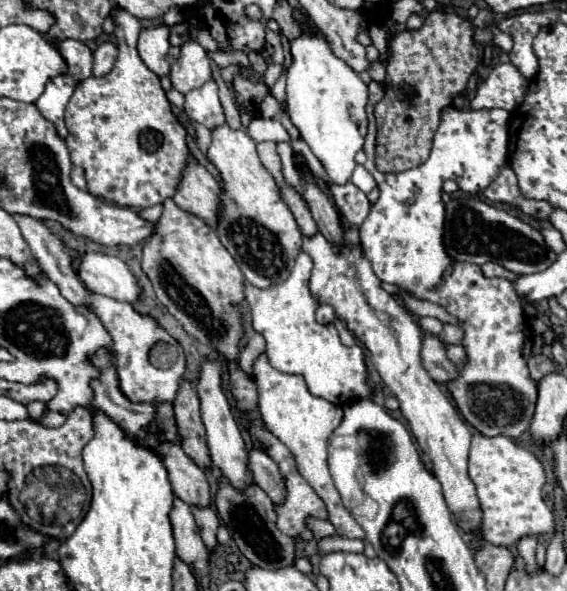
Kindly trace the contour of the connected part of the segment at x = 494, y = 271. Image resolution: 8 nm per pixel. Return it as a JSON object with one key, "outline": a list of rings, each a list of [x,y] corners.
{"outline":[[[484,263],[484,265],[482,265],[482,273],[484,273],[486,277],[504,277],[504,279],[508,279],[508,281],[512,281],[512,279],[518,277],[518,275],[512,275],[510,271],[504,271],[504,267],[500,267],[500,265],[496,265],[496,263]]]}

